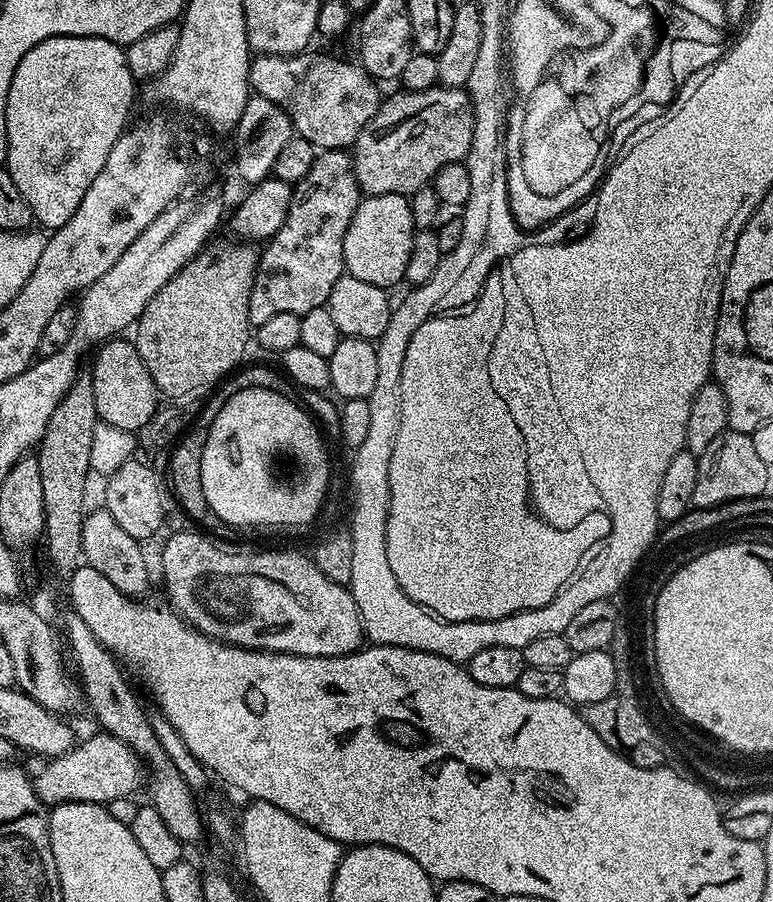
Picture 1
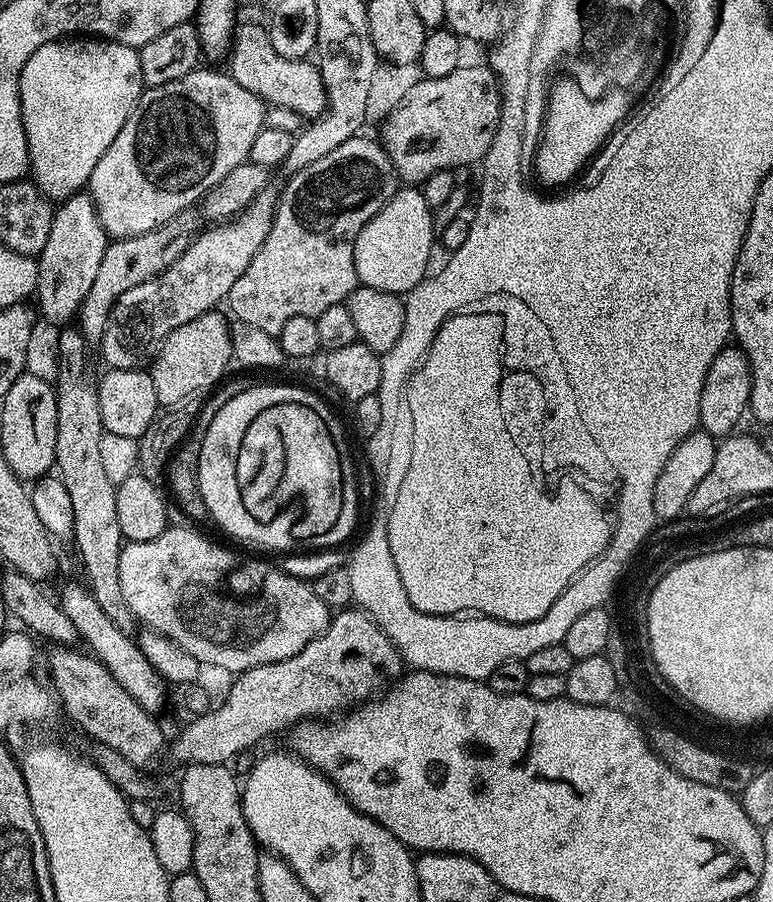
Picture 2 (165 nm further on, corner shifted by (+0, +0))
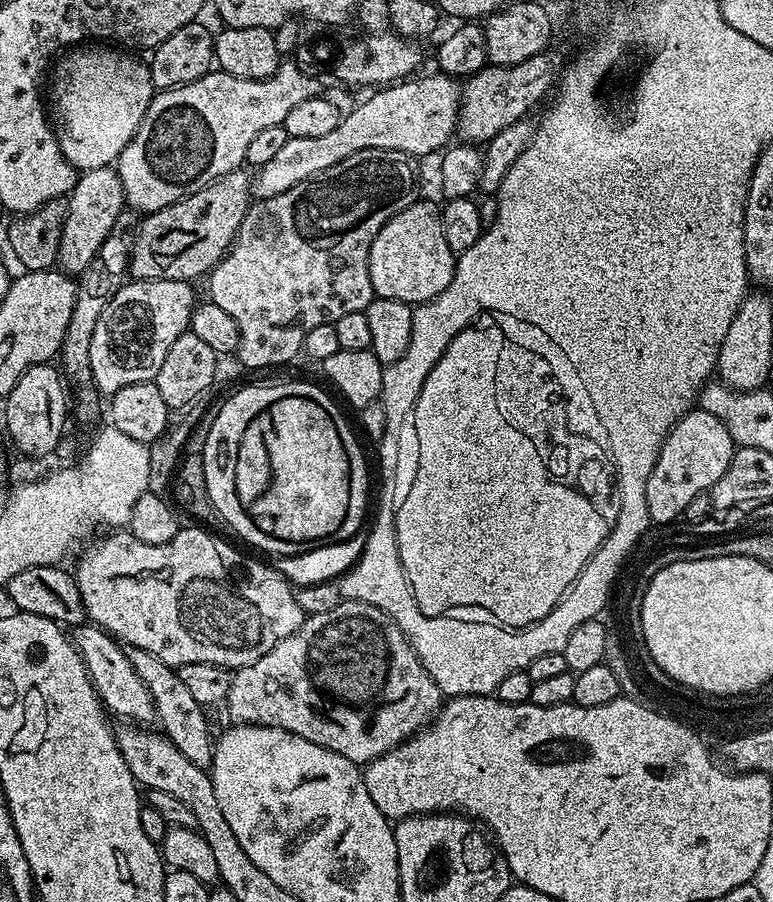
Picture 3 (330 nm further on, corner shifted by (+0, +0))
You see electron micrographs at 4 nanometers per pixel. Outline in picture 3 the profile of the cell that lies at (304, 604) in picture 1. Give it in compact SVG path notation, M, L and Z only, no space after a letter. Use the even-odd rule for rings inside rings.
M181 527L179 534L170 538L170 542L166 542L162 546L150 546L146 542L138 542L138 538L134 538L127 530L113 531L116 532L113 536L108 536L101 544L94 545L77 562L76 568L74 567L76 585L82 594L84 611L91 623L104 629L105 632L109 632L124 644L138 646L142 650L154 654L154 658L162 658L162 662L166 662L171 668L178 670L183 664L217 664L229 670L244 668L248 664L258 662L258 658L262 658L262 654L274 650L274 646L278 646L278 642L282 642L282 638L290 638L290 634L297 632L306 619L304 611L302 606L298 606L293 585L272 564L263 564L260 560L251 560L250 557L243 556L238 549L231 548L226 541L211 536L206 530L207 527L194 527L196 528Z

